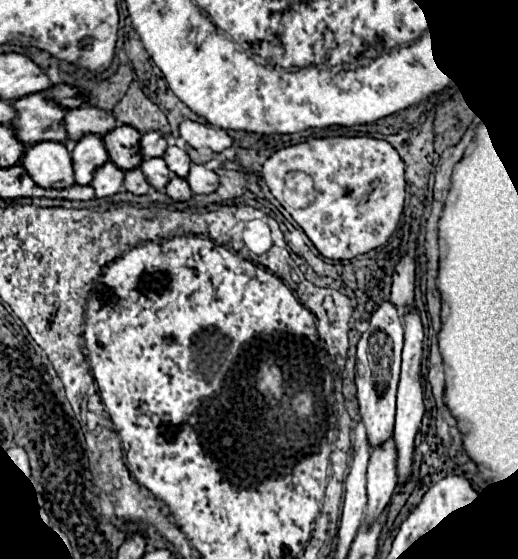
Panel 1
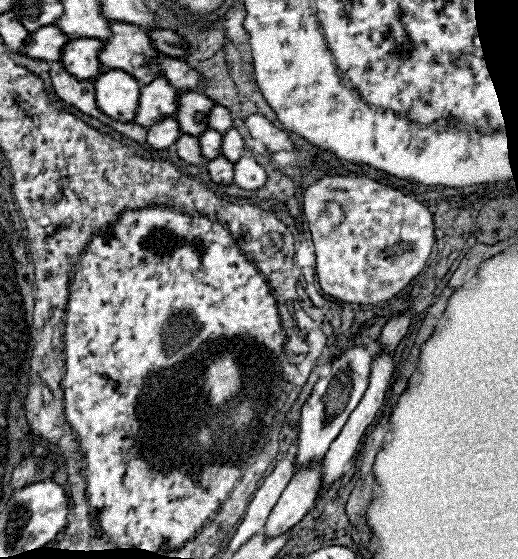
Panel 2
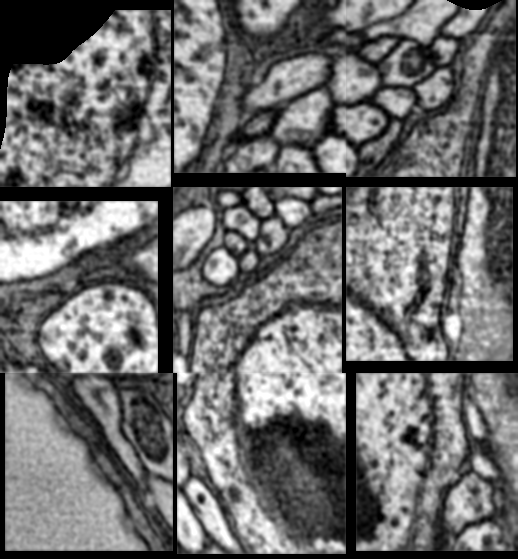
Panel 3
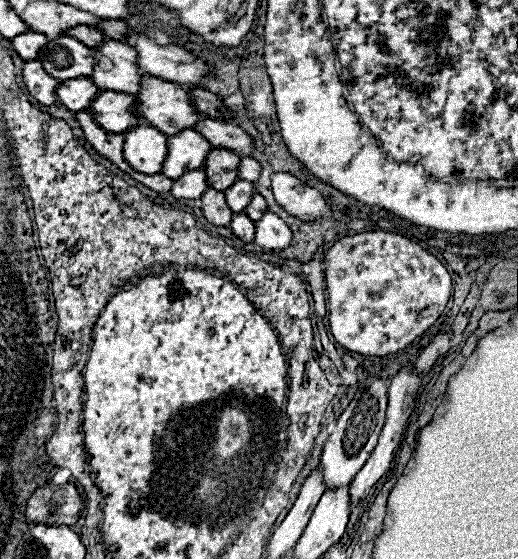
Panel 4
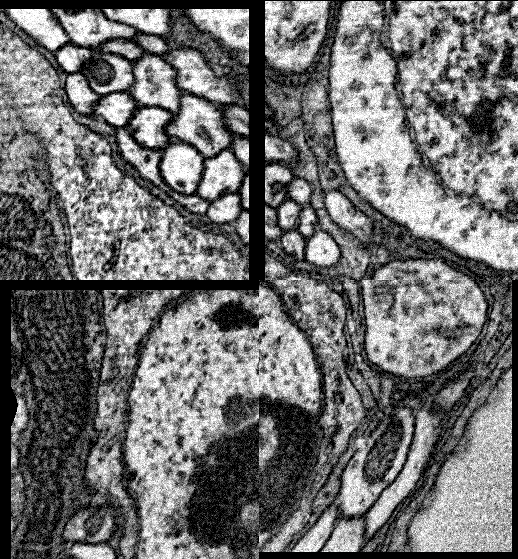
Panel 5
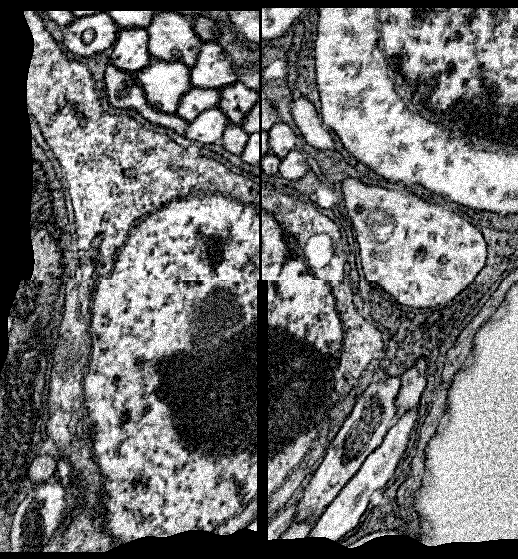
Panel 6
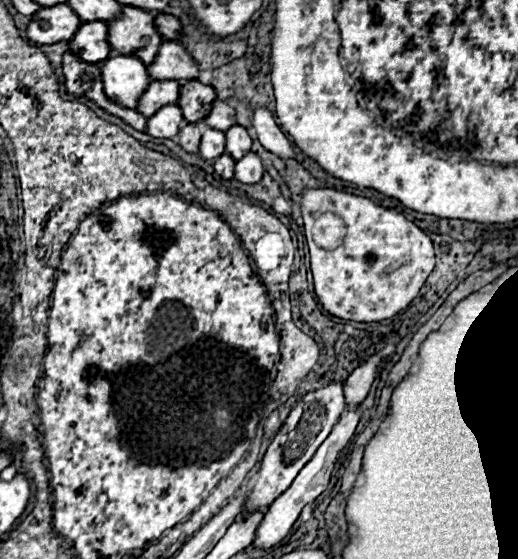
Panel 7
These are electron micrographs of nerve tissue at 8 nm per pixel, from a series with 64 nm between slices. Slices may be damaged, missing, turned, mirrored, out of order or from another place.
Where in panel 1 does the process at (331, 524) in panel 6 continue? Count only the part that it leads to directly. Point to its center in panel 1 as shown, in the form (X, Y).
(411, 411)

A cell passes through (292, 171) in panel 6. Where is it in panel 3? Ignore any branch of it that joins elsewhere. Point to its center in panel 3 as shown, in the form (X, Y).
(219, 268)

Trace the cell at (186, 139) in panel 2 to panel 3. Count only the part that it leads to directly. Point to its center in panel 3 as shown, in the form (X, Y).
(273, 236)

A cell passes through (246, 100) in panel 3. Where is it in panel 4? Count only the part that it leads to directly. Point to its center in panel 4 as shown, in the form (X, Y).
(174, 64)

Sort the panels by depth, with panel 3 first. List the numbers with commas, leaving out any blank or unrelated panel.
3, 4, 5, 2, 1, 7, 6

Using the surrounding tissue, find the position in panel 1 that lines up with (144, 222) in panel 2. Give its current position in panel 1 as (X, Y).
(132, 269)

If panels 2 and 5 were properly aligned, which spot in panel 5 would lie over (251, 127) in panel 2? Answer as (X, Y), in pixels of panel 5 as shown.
(325, 200)

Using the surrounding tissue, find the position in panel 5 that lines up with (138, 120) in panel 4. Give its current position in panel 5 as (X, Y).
(180, 140)

